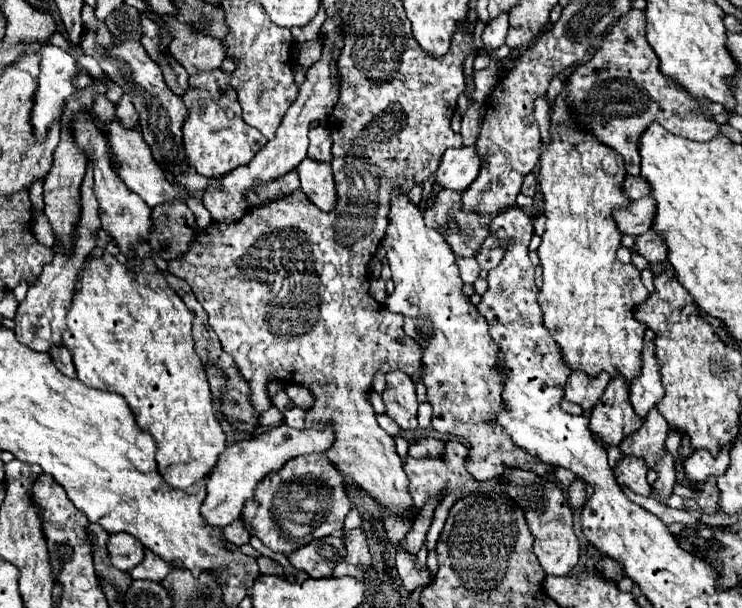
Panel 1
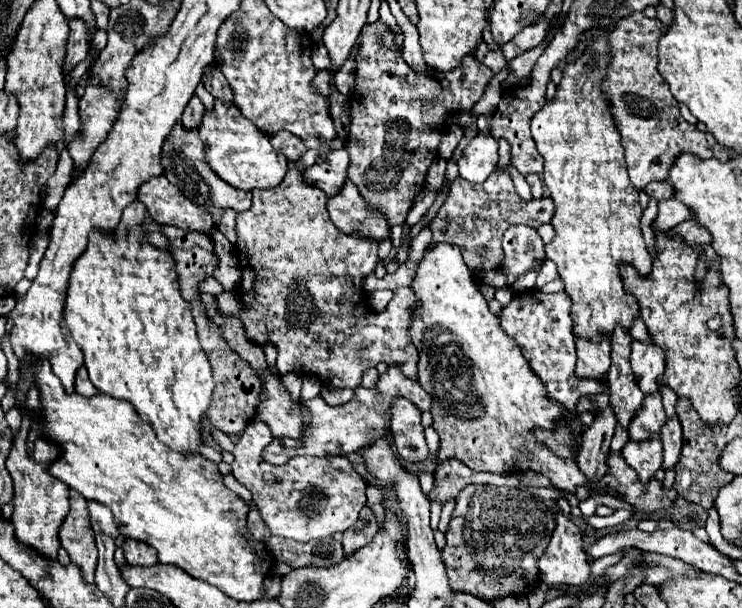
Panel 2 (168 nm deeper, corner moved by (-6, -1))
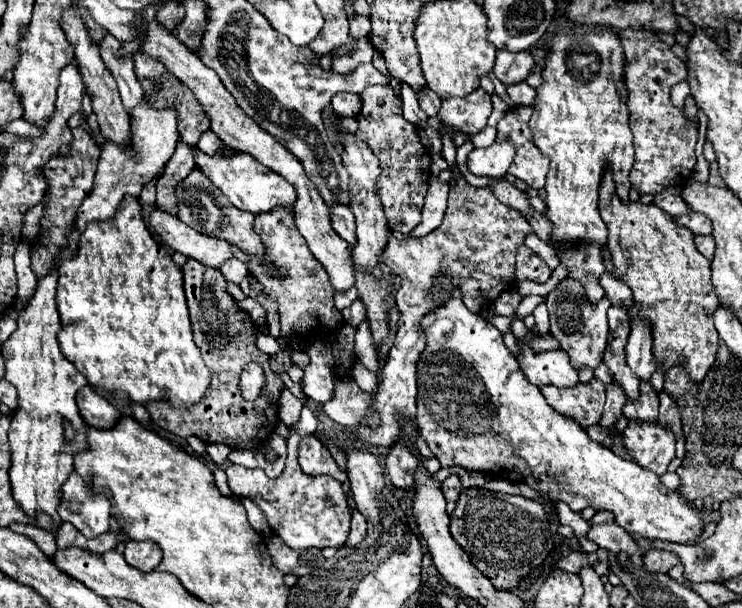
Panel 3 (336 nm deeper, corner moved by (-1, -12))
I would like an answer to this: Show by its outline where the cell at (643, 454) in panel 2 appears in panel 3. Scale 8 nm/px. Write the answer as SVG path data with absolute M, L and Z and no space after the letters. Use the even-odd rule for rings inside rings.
M629 424L623 432L623 446L629 452L629 458L645 470L655 472L657 476L667 472L669 462L675 458L675 436L659 424Z

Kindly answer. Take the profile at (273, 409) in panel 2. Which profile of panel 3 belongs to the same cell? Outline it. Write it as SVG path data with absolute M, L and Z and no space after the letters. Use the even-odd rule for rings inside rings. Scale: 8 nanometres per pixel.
M313 434L301 438L299 442L299 466L305 474L317 476L317 474L329 474L337 480L341 480L343 488L349 492L349 480L341 468L337 468L333 456L329 454L327 446L321 444L321 440Z

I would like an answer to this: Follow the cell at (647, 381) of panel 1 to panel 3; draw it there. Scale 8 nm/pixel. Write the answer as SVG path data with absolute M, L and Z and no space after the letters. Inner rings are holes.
M637 306L633 308L633 312L635 312L635 320L631 326L631 336L625 346L627 366L641 382L647 382L651 378L651 374L655 372L655 368L653 368L653 340L651 340L649 324L641 324L641 320L637 320Z

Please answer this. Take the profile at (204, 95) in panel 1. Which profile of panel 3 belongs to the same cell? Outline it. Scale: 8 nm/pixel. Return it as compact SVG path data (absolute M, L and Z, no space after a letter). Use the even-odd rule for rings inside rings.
M201 150L195 152L195 164L197 168L229 198L229 202L241 210L247 210L251 214L259 214L259 212L267 212L275 206L285 206L285 204L293 204L295 200L295 188L287 184L285 178L277 176L273 170L265 168L263 164L259 164L253 156L249 156L247 152L235 152L233 156L229 154L205 154Z

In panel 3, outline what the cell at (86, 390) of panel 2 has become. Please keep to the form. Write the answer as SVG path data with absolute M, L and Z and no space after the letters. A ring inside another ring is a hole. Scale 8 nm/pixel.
M83 386L77 392L77 406L81 418L95 428L109 428L121 416L121 412L113 404L109 404L101 394L97 394L91 386Z

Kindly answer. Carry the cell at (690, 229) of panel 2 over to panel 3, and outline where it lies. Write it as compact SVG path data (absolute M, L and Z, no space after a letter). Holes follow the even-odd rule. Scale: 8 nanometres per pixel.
M695 236L695 246L697 246L699 252L705 254L709 260L713 258L715 244L713 244L713 238L711 238L711 236Z

